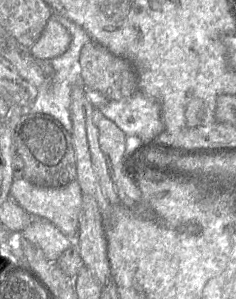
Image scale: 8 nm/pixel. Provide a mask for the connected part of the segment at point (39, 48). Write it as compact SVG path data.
M50 17L30 52L38 61L49 61L65 53L70 42L71 37L66 28Z

